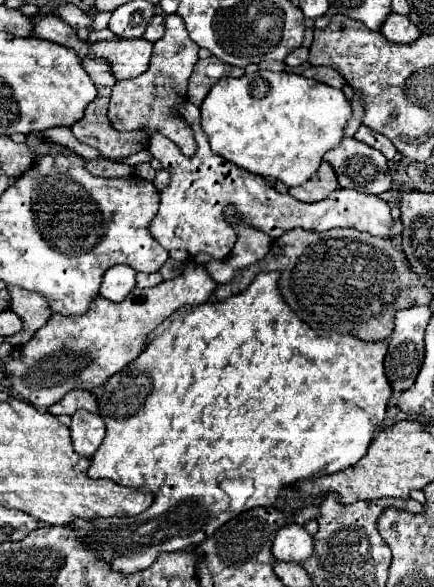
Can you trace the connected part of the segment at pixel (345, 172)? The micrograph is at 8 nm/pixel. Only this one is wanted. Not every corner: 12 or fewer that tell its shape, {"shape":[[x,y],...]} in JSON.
{"shape":[[355,138],[329,150],[341,188],[393,188],[387,158]]}

